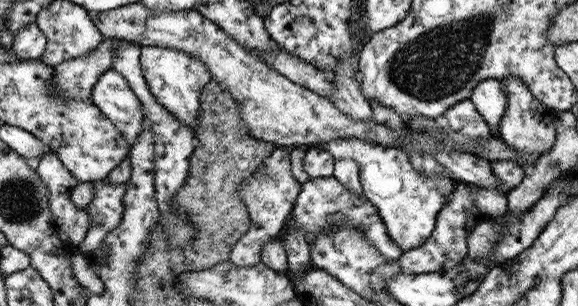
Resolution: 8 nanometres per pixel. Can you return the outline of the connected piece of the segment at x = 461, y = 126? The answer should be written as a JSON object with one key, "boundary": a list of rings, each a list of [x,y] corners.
{"boundary":[[[470,99],[453,104],[443,115],[448,118],[449,127],[462,136],[479,142],[486,142],[492,136],[490,127]]]}

